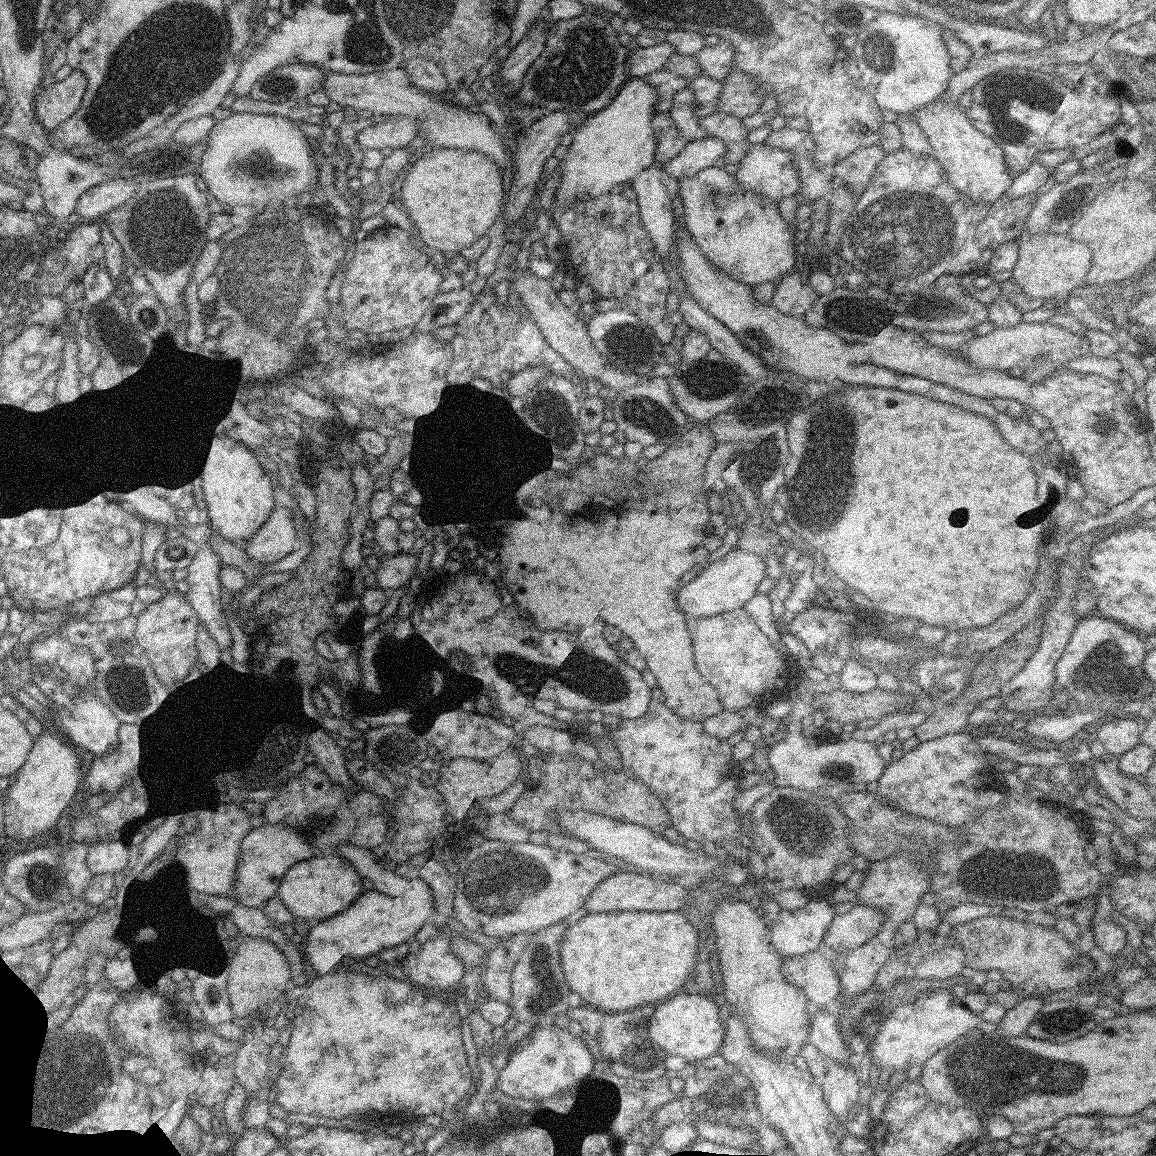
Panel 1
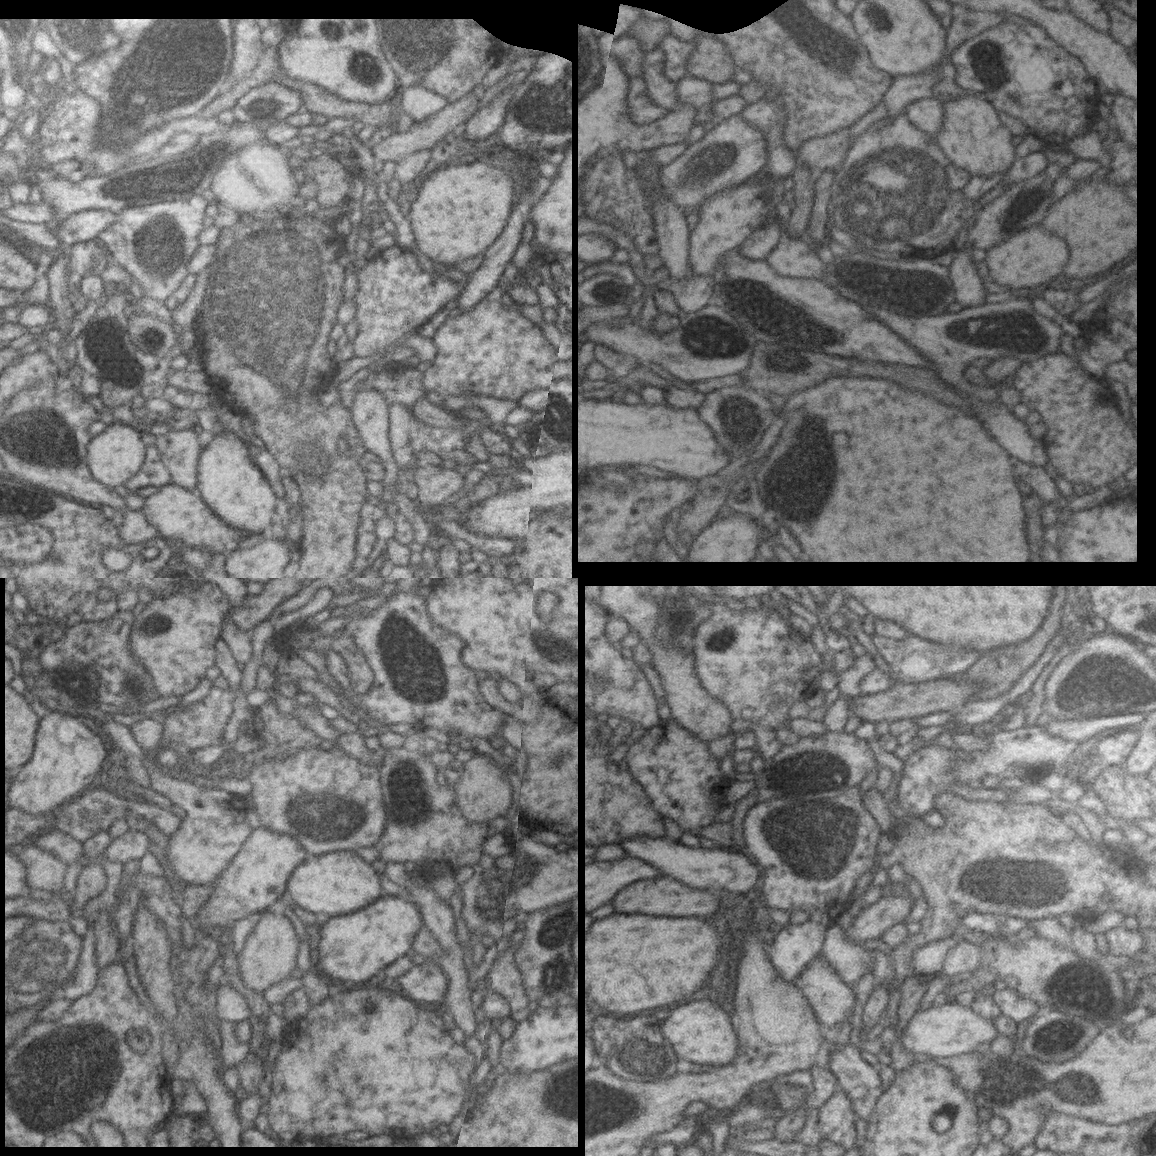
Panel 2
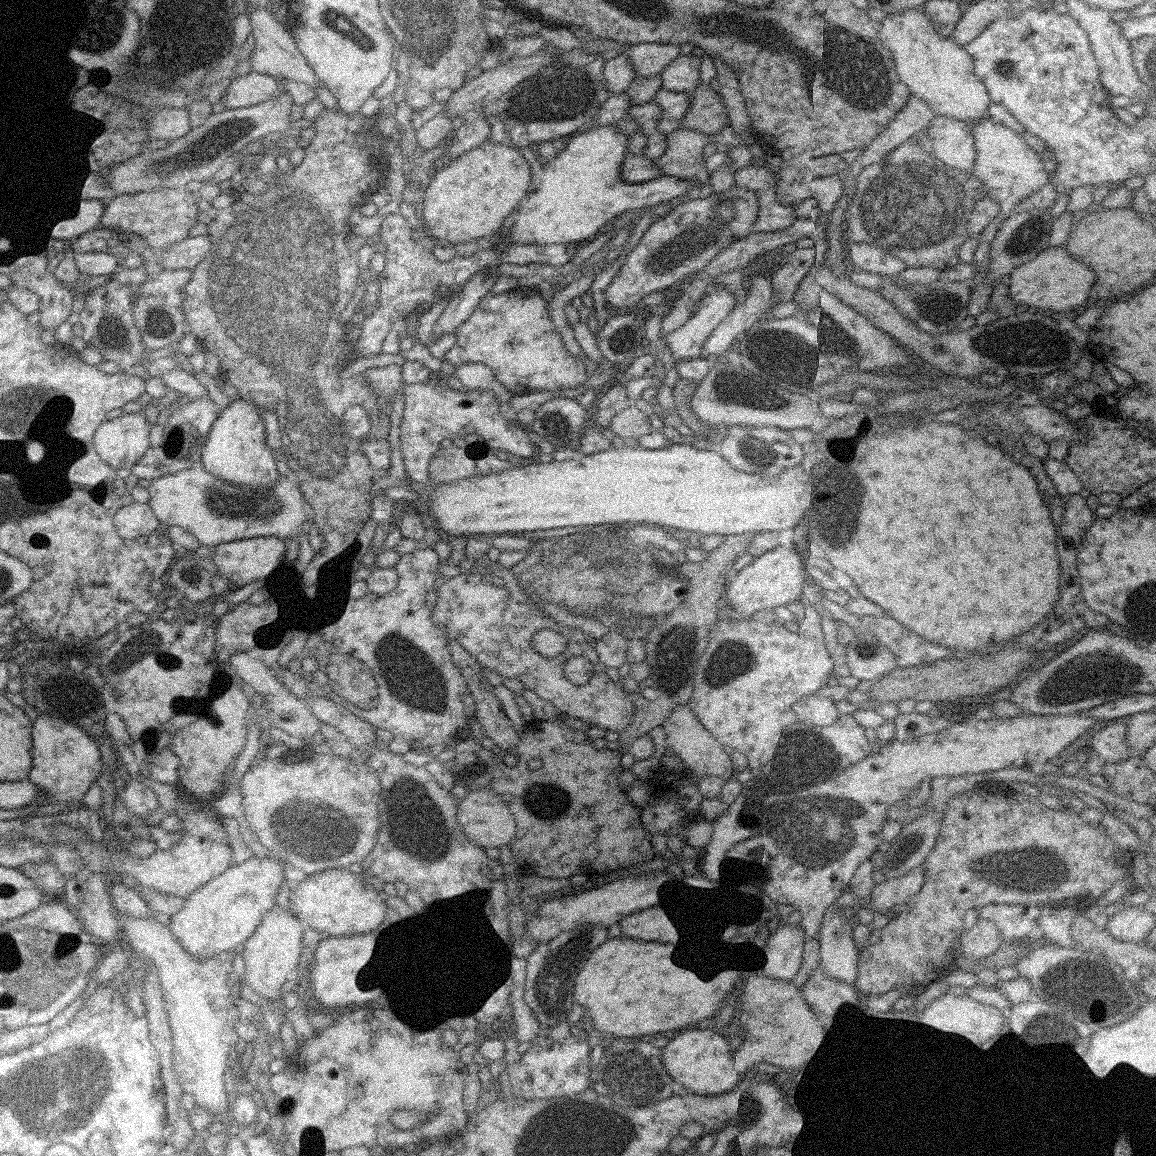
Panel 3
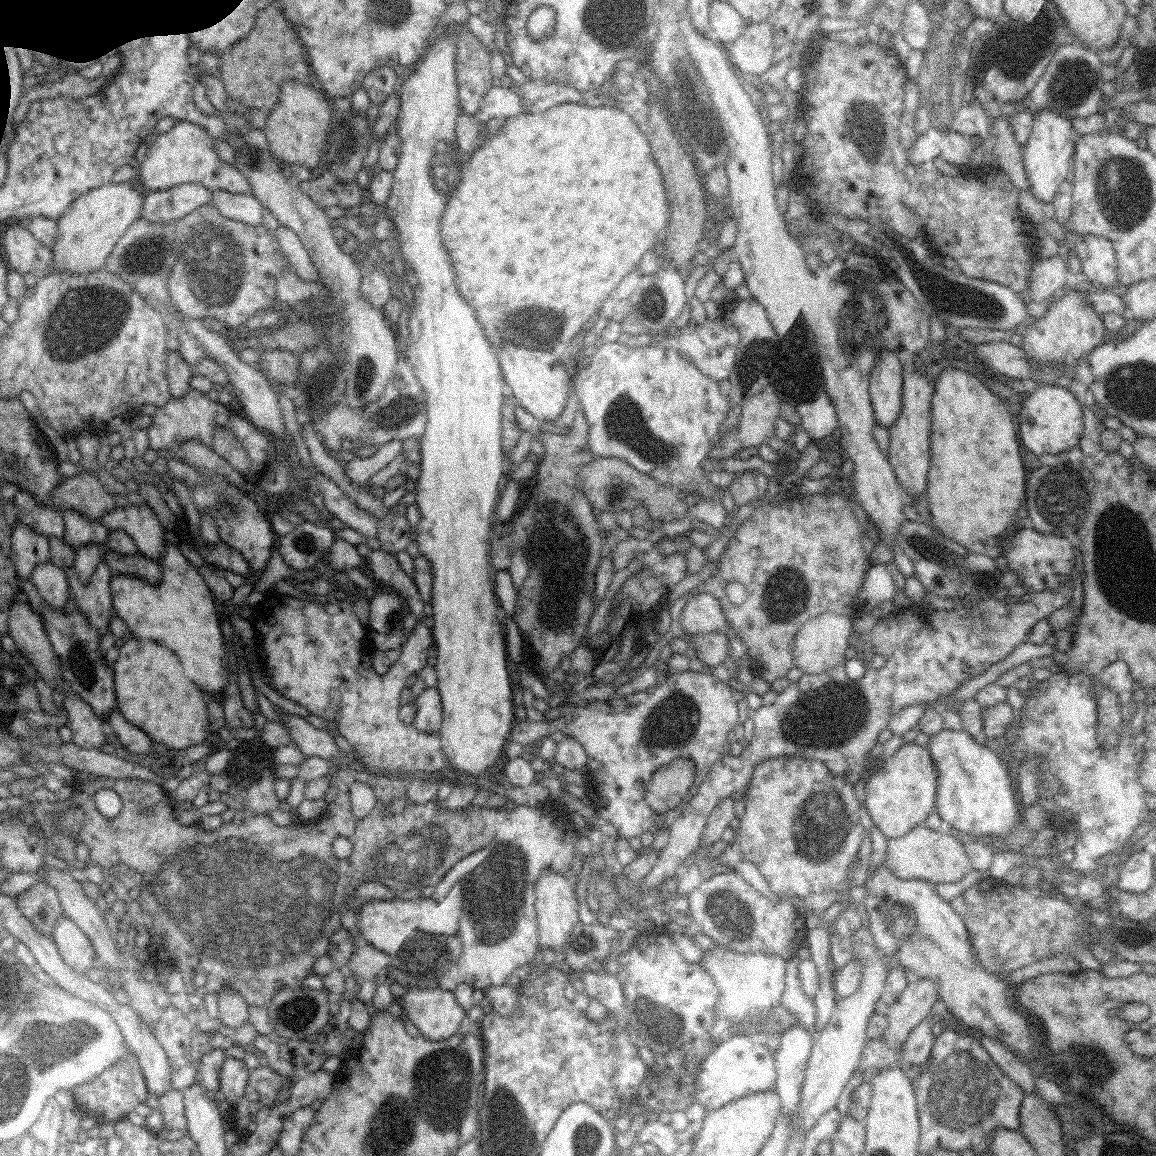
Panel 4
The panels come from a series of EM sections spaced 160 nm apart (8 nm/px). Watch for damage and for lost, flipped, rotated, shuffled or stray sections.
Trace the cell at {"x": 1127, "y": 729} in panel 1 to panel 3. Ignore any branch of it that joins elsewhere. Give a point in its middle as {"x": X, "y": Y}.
{"x": 1111, "y": 744}

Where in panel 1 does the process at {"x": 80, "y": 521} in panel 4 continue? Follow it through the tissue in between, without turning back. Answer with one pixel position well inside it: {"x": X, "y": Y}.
{"x": 707, "y": 90}

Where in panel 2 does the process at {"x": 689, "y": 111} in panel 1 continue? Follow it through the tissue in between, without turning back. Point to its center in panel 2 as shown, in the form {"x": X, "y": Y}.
{"x": 662, "y": 91}

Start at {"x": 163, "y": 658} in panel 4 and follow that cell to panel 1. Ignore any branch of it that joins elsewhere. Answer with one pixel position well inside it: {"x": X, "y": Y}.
{"x": 452, "y": 197}

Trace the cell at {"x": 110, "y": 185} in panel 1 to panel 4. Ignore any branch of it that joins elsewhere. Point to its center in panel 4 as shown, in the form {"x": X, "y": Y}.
{"x": 203, "y": 1121}

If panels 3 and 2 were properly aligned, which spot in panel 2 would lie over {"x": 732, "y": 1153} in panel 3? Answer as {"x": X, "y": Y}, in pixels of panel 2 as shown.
{"x": 743, "y": 1126}

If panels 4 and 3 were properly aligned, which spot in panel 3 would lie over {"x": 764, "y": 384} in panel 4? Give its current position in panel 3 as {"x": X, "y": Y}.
{"x": 752, "y": 777}

